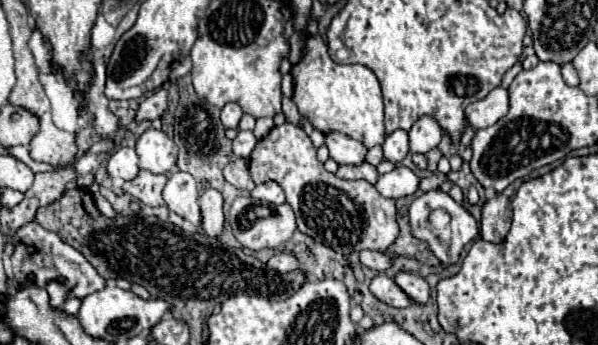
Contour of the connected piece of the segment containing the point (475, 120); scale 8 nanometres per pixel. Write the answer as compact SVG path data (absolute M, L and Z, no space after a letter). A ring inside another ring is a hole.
M494 88L484 100L468 104L464 114L472 128L488 128L496 124L508 108L508 92L504 88Z

